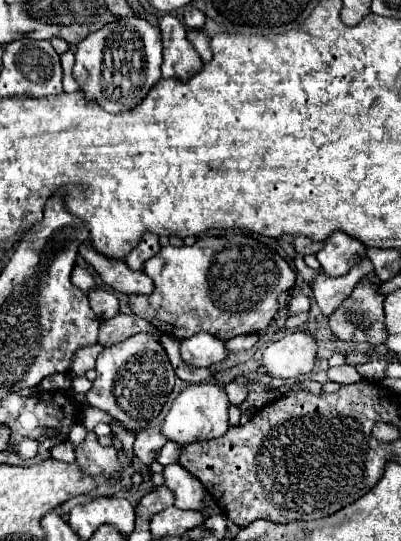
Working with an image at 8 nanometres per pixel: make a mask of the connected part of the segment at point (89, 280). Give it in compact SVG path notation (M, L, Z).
M76 266L76 268L72 270L72 282L74 282L74 286L78 286L78 288L84 290L84 292L88 292L88 290L92 290L92 288L96 286L94 276L92 276L88 270L84 270L82 266Z

